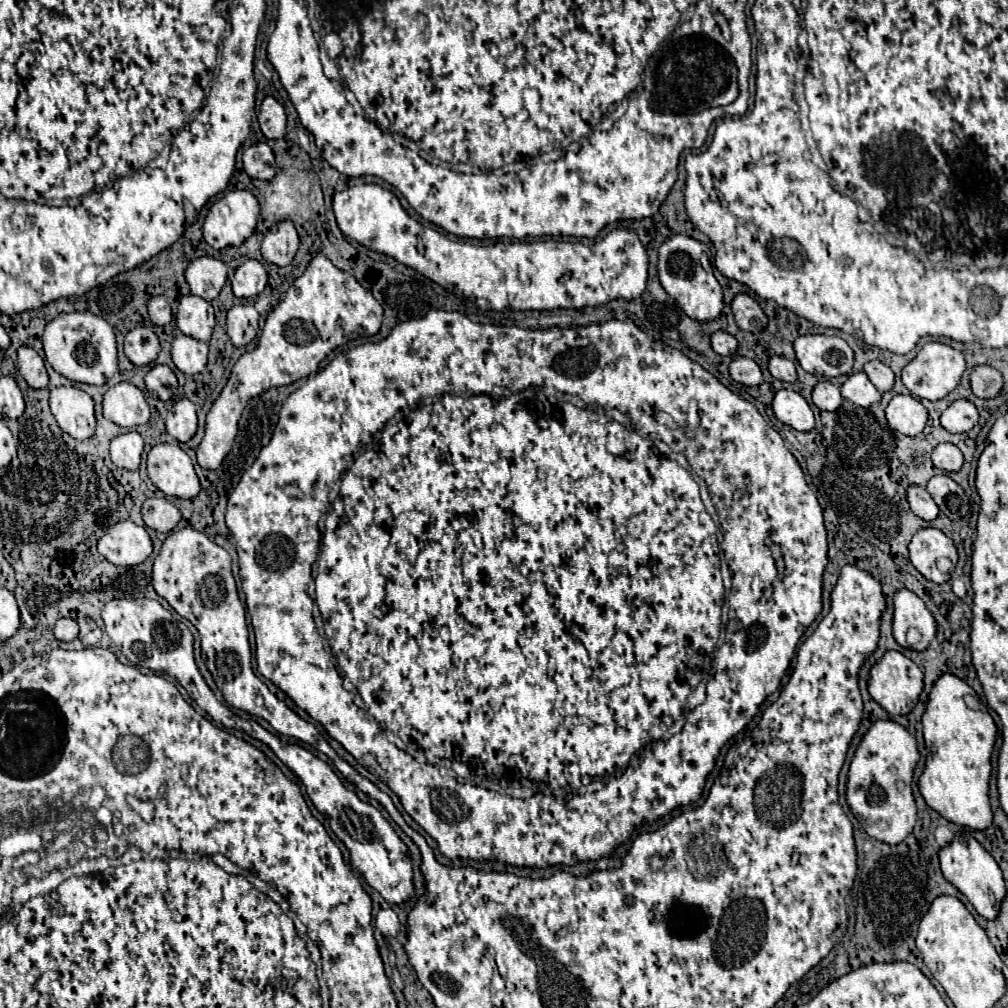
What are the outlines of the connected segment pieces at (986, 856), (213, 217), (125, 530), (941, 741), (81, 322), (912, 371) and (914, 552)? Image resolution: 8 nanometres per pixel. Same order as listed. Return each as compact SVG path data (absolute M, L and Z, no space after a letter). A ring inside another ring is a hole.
M968 833L958 835L948 847L940 851L940 867L944 877L974 905L978 915L984 919L996 919L1000 913L1000 903L1006 897L1006 887L1004 887L1004 877L994 861L994 857Z
M230 191L220 197L204 221L204 239L214 249L238 247L256 229L258 201L250 191Z
M128 519L106 531L106 535L98 541L98 551L112 565L134 567L152 555L152 541L144 527L138 527L132 519Z
M942 675L930 693L922 717L924 741L928 749L926 769L920 777L920 793L928 807L938 811L946 821L966 829L984 831L992 825L988 801L988 781L992 773L992 751L996 743L996 723L986 711L974 711L964 703L964 695L974 693L956 675Z
M74 311L62 313L46 325L42 335L46 361L54 367L56 373L64 375L70 381L88 383L88 385L104 385L112 379L118 369L118 355L116 355L116 337L114 329L98 315L88 311Z
M932 341L932 343L926 343L918 351L918 355L904 367L902 381L908 387L908 391L912 393L912 397L938 401L938 399L944 399L950 391L954 391L958 387L964 371L966 371L966 361L964 361L964 355L960 351L952 349L950 345Z
M926 527L920 529L910 543L910 561L928 581L946 583L950 579L950 571L942 569L942 563L948 561L954 569L958 563L958 551L950 537L938 529Z

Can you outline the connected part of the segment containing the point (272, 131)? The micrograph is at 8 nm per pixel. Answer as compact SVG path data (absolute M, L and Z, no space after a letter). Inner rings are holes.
M266 97L260 105L260 113L258 113L258 123L262 133L268 139L280 139L286 133L286 113L284 107L274 99L274 97Z

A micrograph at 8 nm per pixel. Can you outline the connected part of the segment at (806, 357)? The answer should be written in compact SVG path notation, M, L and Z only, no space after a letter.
M802 335L794 341L794 351L802 369L816 377L832 379L852 373L854 351L840 337Z

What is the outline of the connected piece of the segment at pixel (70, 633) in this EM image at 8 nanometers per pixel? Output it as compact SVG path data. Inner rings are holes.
M58 619L54 625L54 635L58 641L72 641L78 637L78 623L74 619Z

